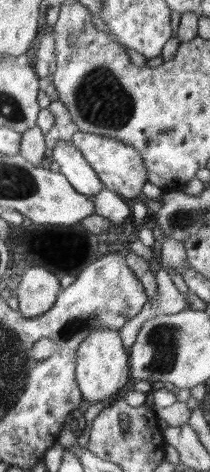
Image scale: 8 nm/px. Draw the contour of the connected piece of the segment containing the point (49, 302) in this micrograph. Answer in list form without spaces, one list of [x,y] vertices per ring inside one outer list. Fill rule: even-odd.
[[[30,267],[22,275],[16,291],[18,311],[27,318],[46,313],[58,299],[61,291],[60,278],[42,267]]]

